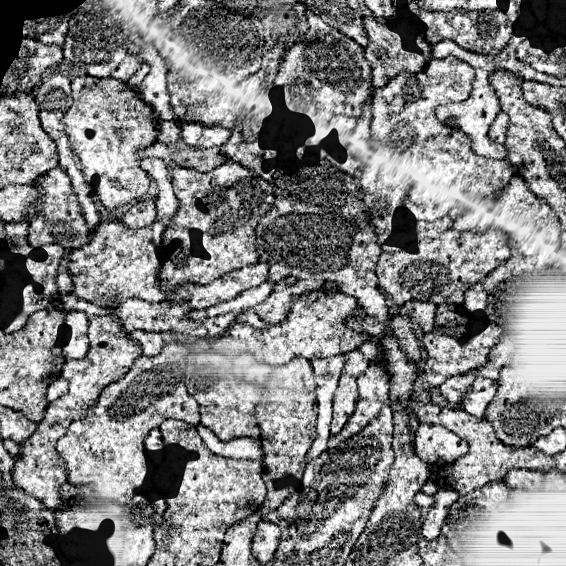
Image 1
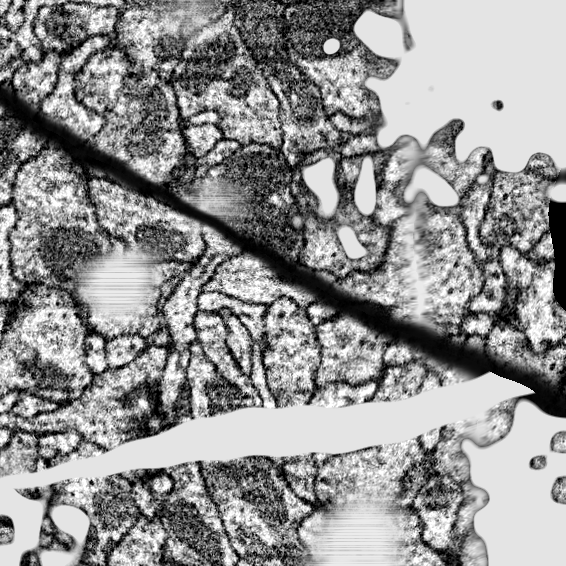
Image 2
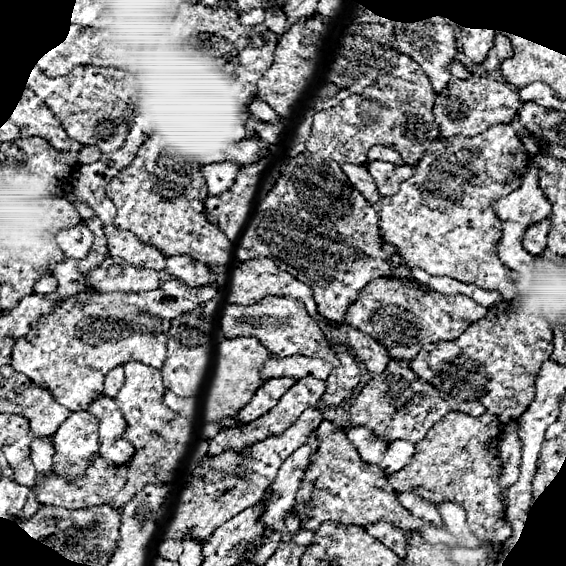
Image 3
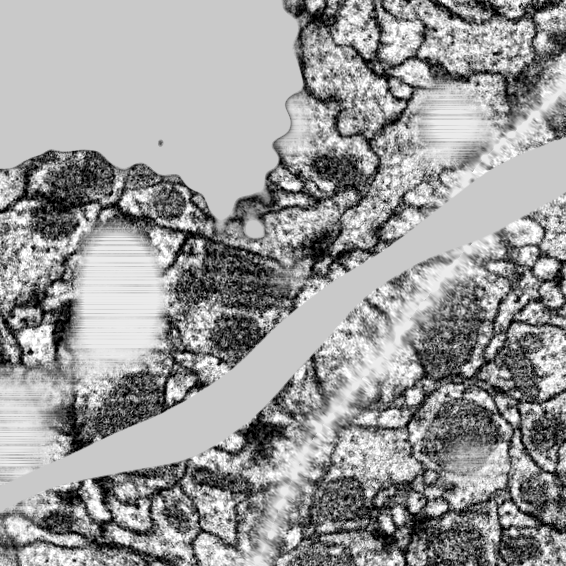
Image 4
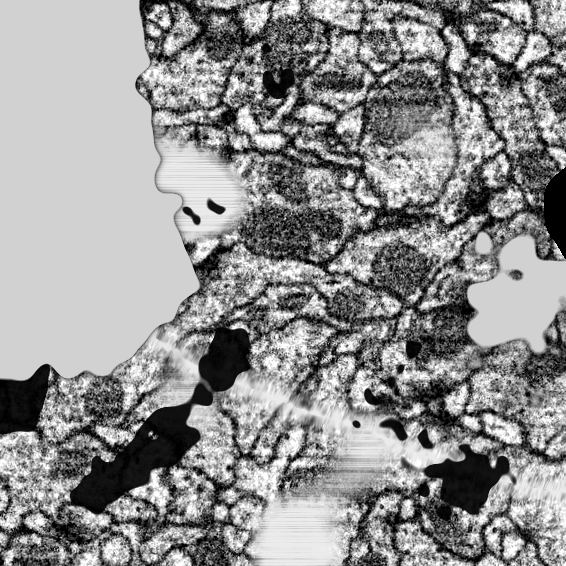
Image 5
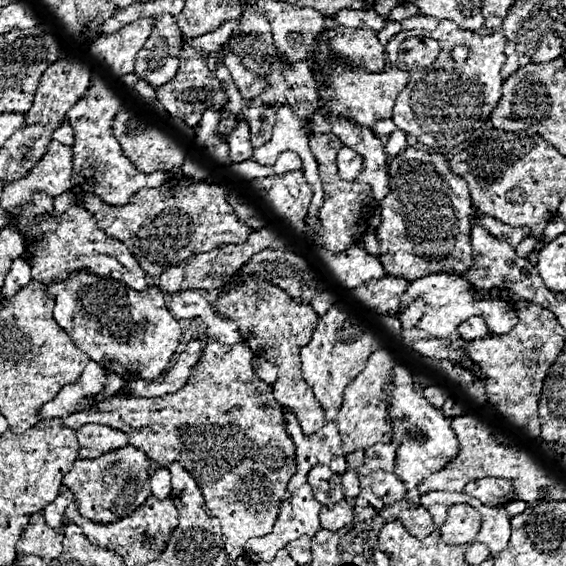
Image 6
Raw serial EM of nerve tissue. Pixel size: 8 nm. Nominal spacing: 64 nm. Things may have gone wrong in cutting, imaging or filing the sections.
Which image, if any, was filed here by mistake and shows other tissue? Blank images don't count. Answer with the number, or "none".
none

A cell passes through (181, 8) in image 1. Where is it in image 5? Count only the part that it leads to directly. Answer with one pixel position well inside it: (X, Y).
(196, 77)

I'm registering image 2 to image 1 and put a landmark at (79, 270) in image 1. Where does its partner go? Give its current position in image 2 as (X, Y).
(476, 281)

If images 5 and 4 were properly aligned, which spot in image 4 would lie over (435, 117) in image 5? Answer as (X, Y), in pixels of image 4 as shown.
(95, 404)

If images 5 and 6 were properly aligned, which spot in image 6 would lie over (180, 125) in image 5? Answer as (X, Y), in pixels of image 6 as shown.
(360, 135)

